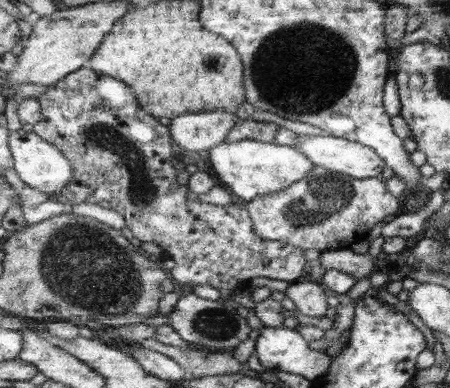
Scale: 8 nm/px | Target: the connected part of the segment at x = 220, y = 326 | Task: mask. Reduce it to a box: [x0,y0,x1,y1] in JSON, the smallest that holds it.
[167,293,251,351]

